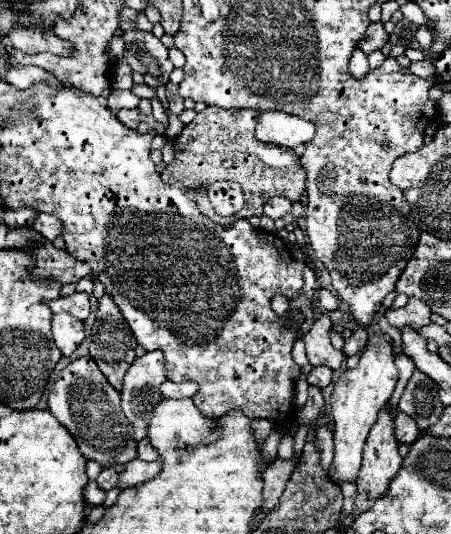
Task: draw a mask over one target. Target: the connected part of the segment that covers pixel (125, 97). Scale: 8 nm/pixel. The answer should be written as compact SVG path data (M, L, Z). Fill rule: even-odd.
M112 89L112 93L108 95L108 107L112 111L118 111L118 109L133 109L139 104L140 97L136 97L132 91L118 91L118 89Z

